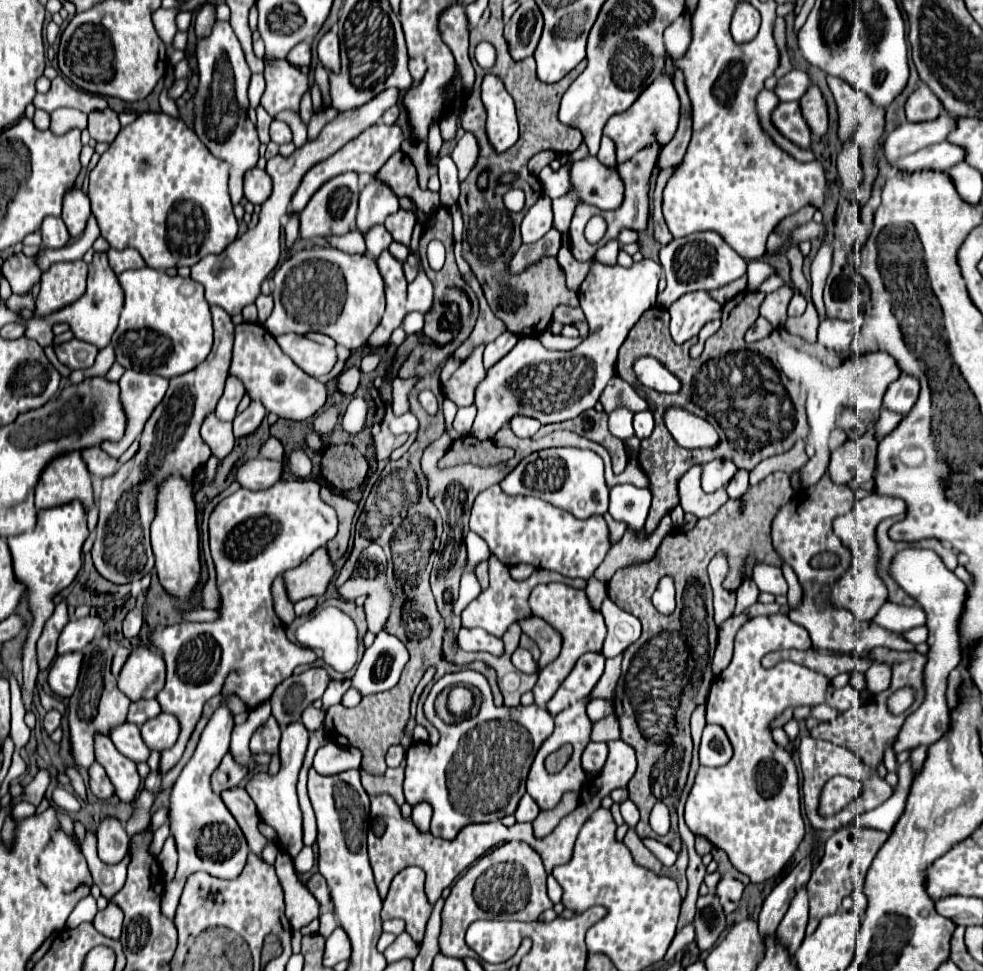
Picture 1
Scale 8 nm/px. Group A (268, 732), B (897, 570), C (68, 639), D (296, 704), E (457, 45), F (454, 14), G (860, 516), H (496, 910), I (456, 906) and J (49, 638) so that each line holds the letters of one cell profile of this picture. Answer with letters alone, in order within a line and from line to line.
A
B
C
D
E F
G
H I
J

